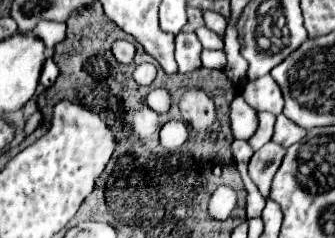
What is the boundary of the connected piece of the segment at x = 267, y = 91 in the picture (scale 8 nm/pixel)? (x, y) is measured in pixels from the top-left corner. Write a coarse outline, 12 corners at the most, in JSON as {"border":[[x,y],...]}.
{"border":[[270,75],[248,81],[242,91],[256,111],[282,113],[284,99]]}

